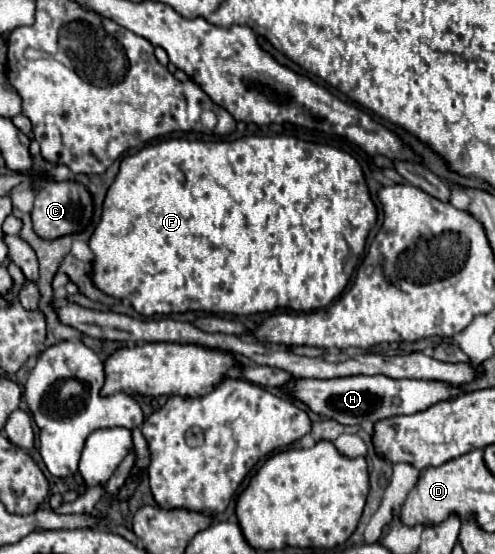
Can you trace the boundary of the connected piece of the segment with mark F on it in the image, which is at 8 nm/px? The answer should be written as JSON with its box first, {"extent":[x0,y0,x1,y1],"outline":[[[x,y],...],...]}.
{"extent":[89,135,377,315],"outline":[[[275,135],[275,137],[245,137],[237,141],[187,141],[187,139],[169,139],[161,143],[151,143],[139,153],[129,155],[121,161],[115,181],[107,189],[103,201],[101,221],[97,223],[89,249],[95,255],[91,263],[91,281],[105,295],[115,299],[129,299],[139,315],[169,315],[169,313],[187,313],[187,311],[205,311],[205,313],[231,313],[231,315],[253,315],[269,313],[275,309],[291,311],[315,311],[327,307],[335,301],[345,285],[351,279],[351,273],[365,249],[365,239],[371,227],[377,221],[377,209],[369,197],[369,189],[363,179],[359,163],[345,151],[315,145],[293,136]]]}

